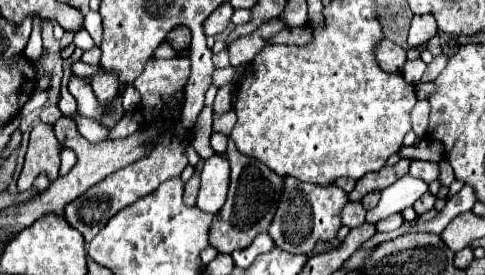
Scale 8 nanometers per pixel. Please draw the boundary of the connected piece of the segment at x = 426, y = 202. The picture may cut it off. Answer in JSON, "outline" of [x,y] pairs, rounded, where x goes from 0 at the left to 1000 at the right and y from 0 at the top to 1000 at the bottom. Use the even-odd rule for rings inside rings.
{"outline":[[[876,702],[860,738],[856,738],[856,775],[860,782],[872,782],[872,775],[880,775],[880,767],[889,767],[893,760],[893,745],[897,745],[897,709],[889,709],[889,702]]]}

